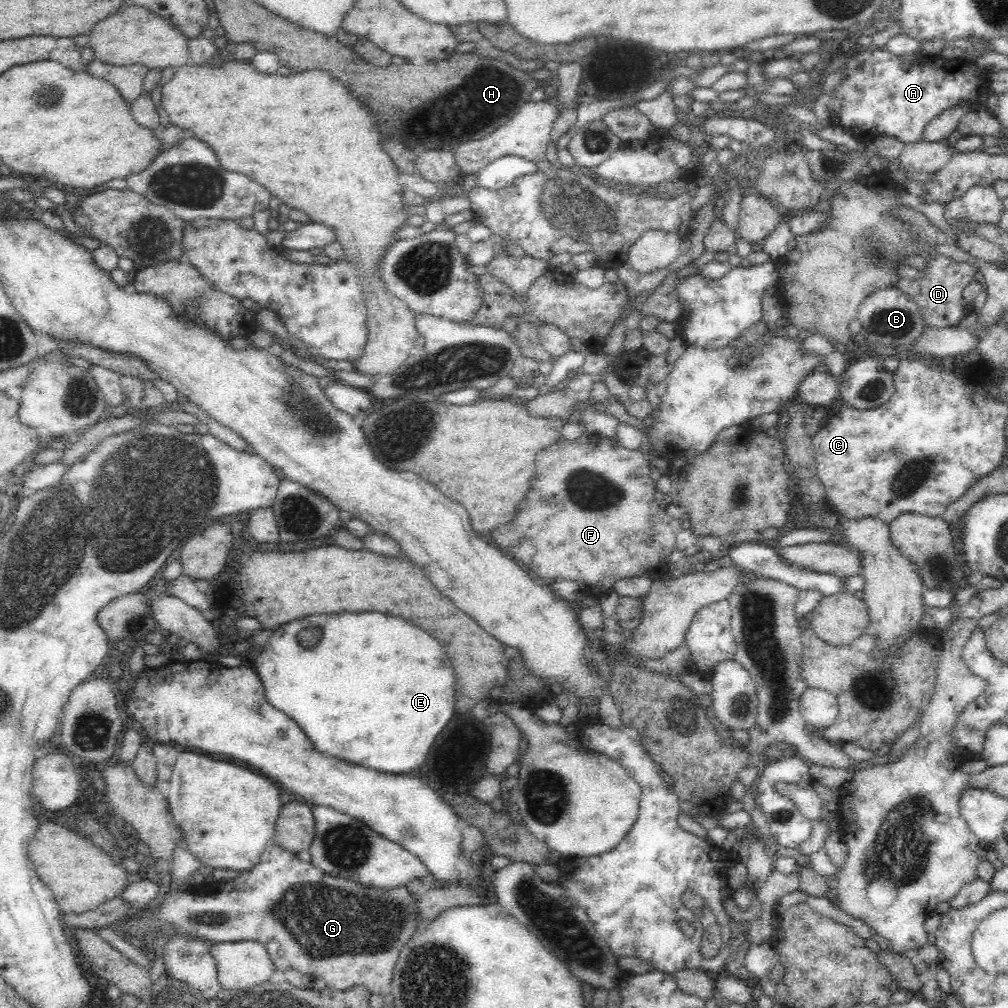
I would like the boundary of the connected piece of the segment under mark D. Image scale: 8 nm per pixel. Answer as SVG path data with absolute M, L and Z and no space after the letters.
M937 255L925 260L928 270L922 271L922 278L905 279L901 278L895 286L902 292L907 292L920 307L925 324L931 327L957 326L965 316L972 312L970 303L962 301L962 290L977 277L976 267L970 263L956 262L952 259Z

